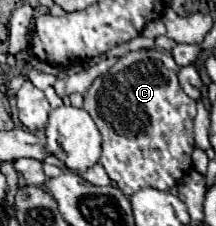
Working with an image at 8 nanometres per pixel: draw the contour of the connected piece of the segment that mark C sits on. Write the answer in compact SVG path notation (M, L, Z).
M164 48L128 52L120 56L118 62L104 76L98 76L84 94L82 108L92 116L102 134L100 164L104 166L110 180L116 182L126 196L132 196L142 188L170 190L192 168L190 160L194 150L192 120L196 116L196 102L190 96L186 96L186 92L180 88L178 70L180 66L174 62L172 54Z

